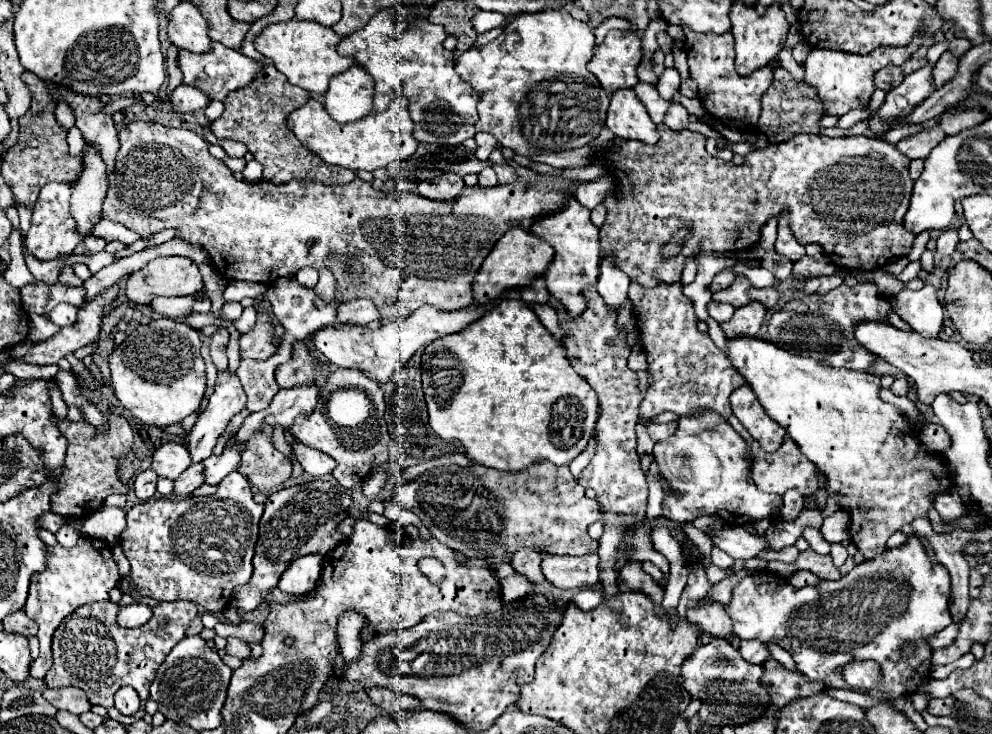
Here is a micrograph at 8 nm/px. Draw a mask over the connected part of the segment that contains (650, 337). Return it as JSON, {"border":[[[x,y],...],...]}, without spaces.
{"border":[[[682,282],[658,284],[650,290],[630,284],[628,298],[634,304],[640,344],[648,354],[648,374],[652,378],[652,384],[640,404],[640,416],[642,420],[650,420],[654,414],[662,414],[664,410],[674,414],[692,414],[698,408],[712,408],[724,418],[730,418],[732,408],[728,398],[736,388],[746,384],[746,380],[732,368],[728,356],[716,348],[708,332],[698,330],[692,300],[686,298],[682,290]]]}

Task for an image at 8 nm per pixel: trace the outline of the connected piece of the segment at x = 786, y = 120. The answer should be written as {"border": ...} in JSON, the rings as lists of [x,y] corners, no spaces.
{"border":[[[782,66],[774,68],[774,82],[762,96],[762,114],[758,120],[758,130],[764,132],[770,144],[780,144],[790,140],[796,132],[820,132],[818,118],[824,114],[816,90],[806,82],[796,82]]]}

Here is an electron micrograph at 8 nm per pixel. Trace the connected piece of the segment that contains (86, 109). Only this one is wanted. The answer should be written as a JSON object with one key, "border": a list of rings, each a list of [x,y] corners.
{"border":[[[62,90],[62,96],[64,96],[64,102],[68,102],[74,108],[76,126],[84,134],[86,142],[98,146],[108,172],[112,172],[112,168],[116,166],[116,152],[120,144],[118,144],[118,132],[114,128],[112,118],[100,112],[100,106],[102,106],[100,98],[78,96],[68,90]]]}

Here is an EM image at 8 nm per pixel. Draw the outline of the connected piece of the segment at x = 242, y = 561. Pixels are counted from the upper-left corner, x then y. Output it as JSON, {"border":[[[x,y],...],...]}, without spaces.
{"border":[[[232,472],[228,478],[224,478],[214,496],[190,496],[184,500],[158,498],[132,506],[126,514],[128,526],[120,534],[120,546],[124,548],[124,554],[130,562],[130,578],[122,578],[118,588],[128,592],[128,586],[134,584],[140,588],[142,596],[150,596],[158,602],[190,600],[210,614],[222,614],[232,590],[250,580],[262,508],[262,504],[252,500],[250,484],[238,472]]]}

